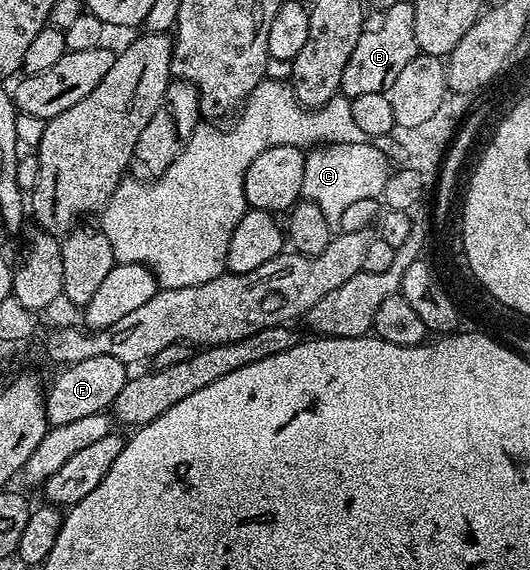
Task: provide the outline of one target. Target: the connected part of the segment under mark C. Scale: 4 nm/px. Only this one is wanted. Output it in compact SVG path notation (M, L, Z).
M371 141L354 145L330 143L317 145L305 154L306 177L302 177L302 196L307 202L318 205L326 213L326 221L339 224L342 212L362 197L376 199L383 196L390 174L390 161Z

